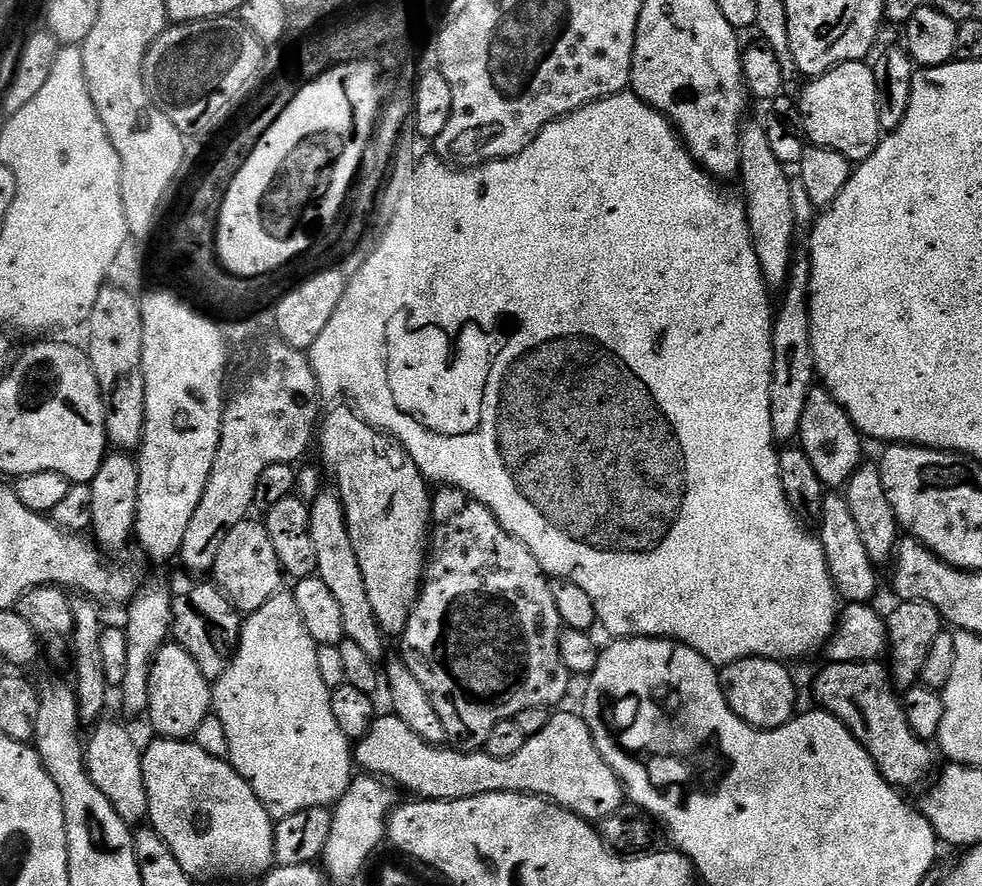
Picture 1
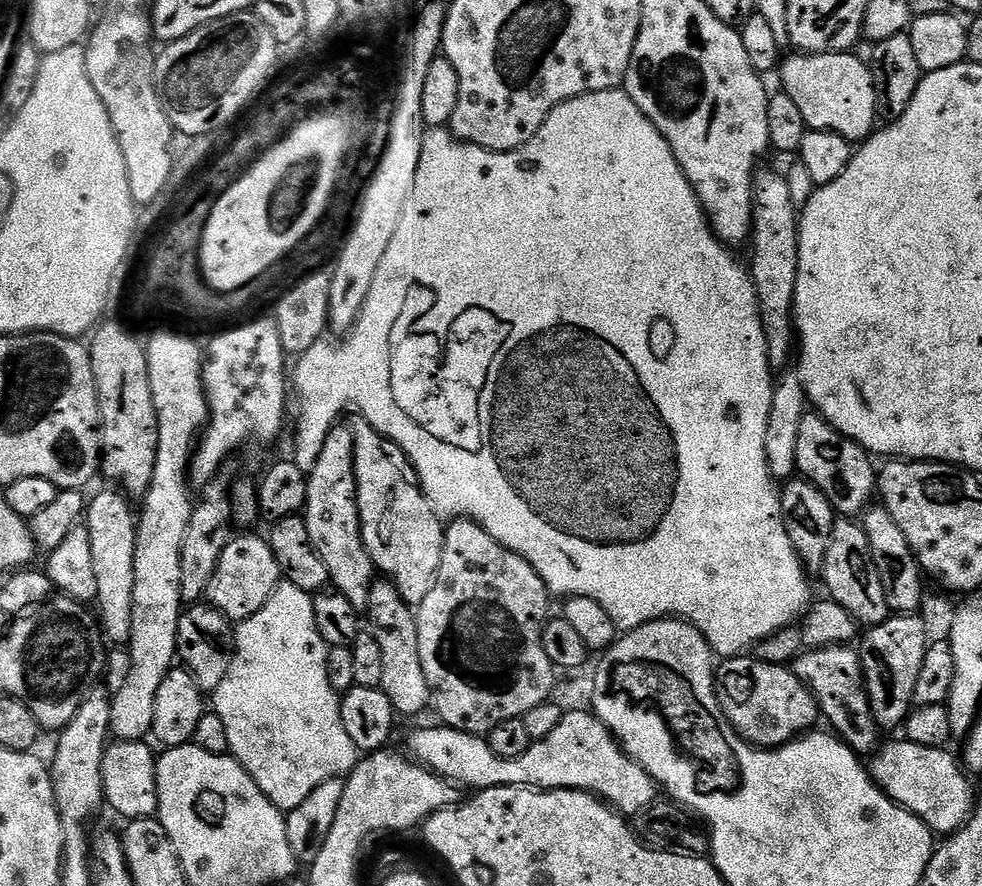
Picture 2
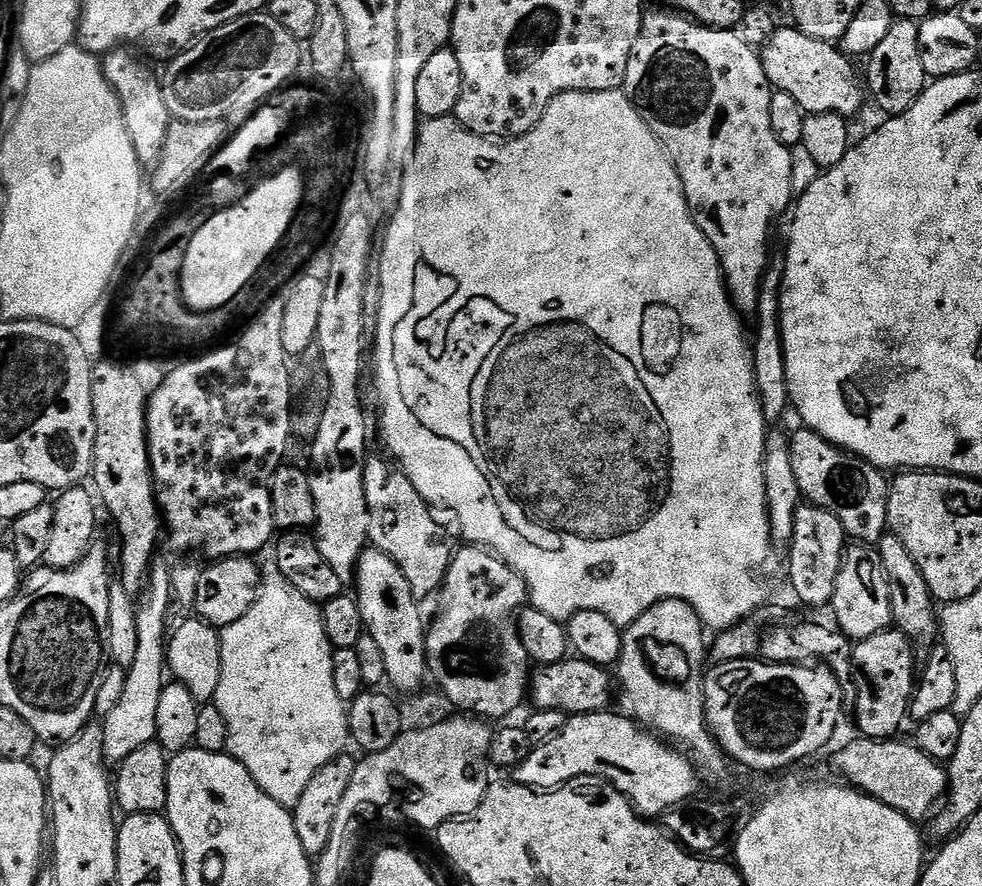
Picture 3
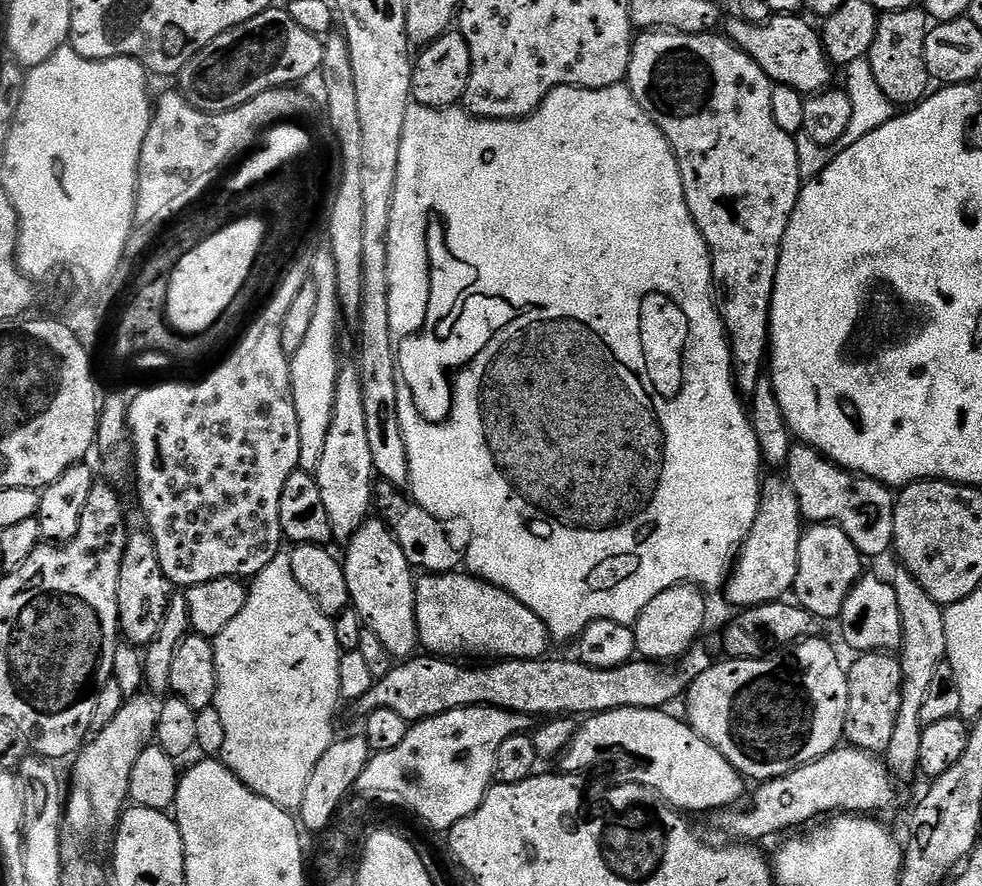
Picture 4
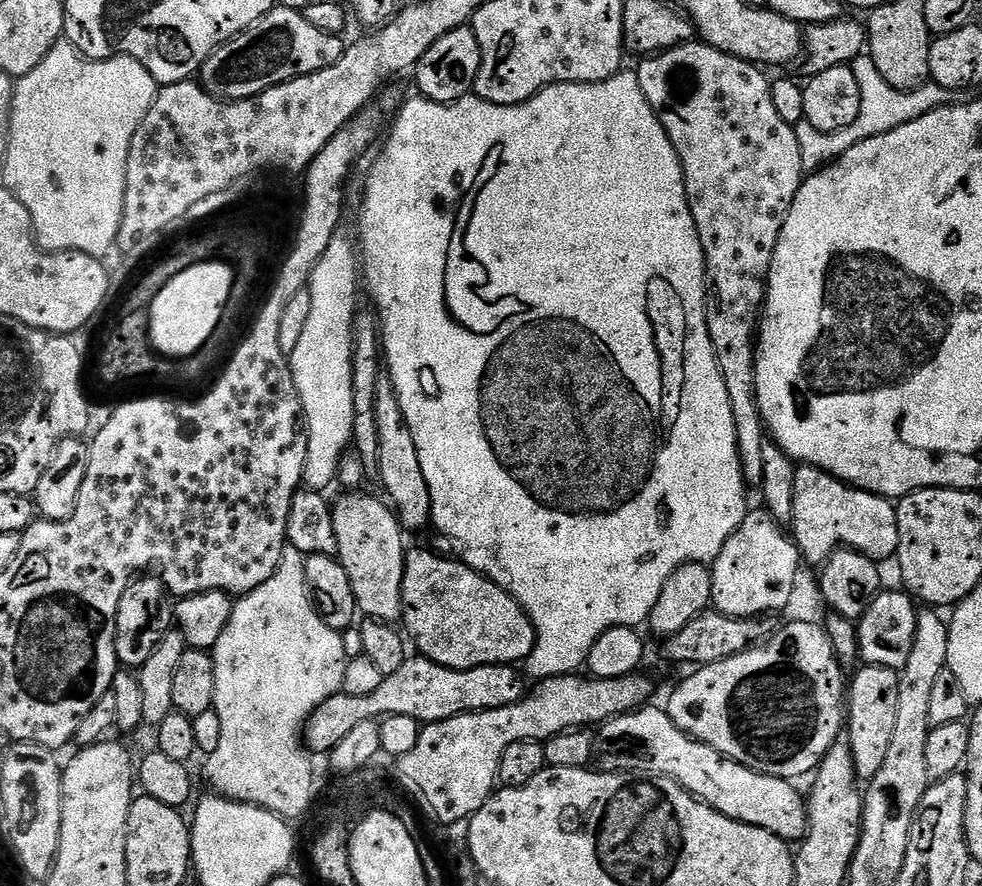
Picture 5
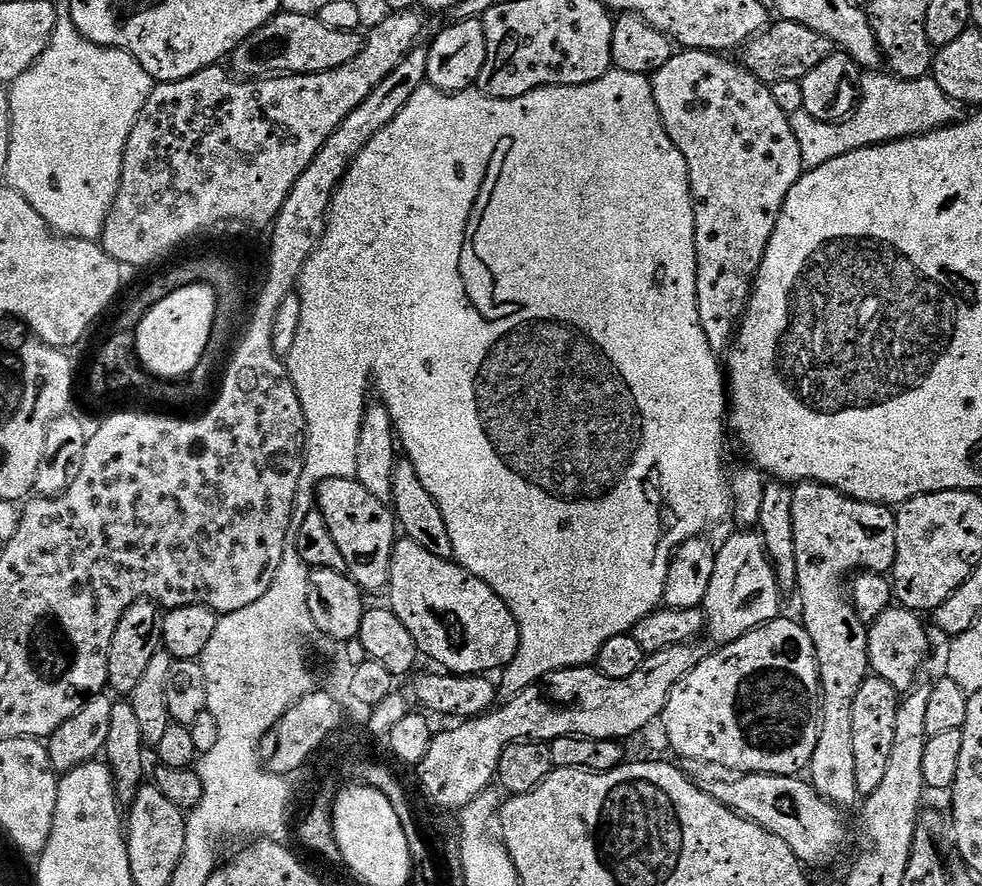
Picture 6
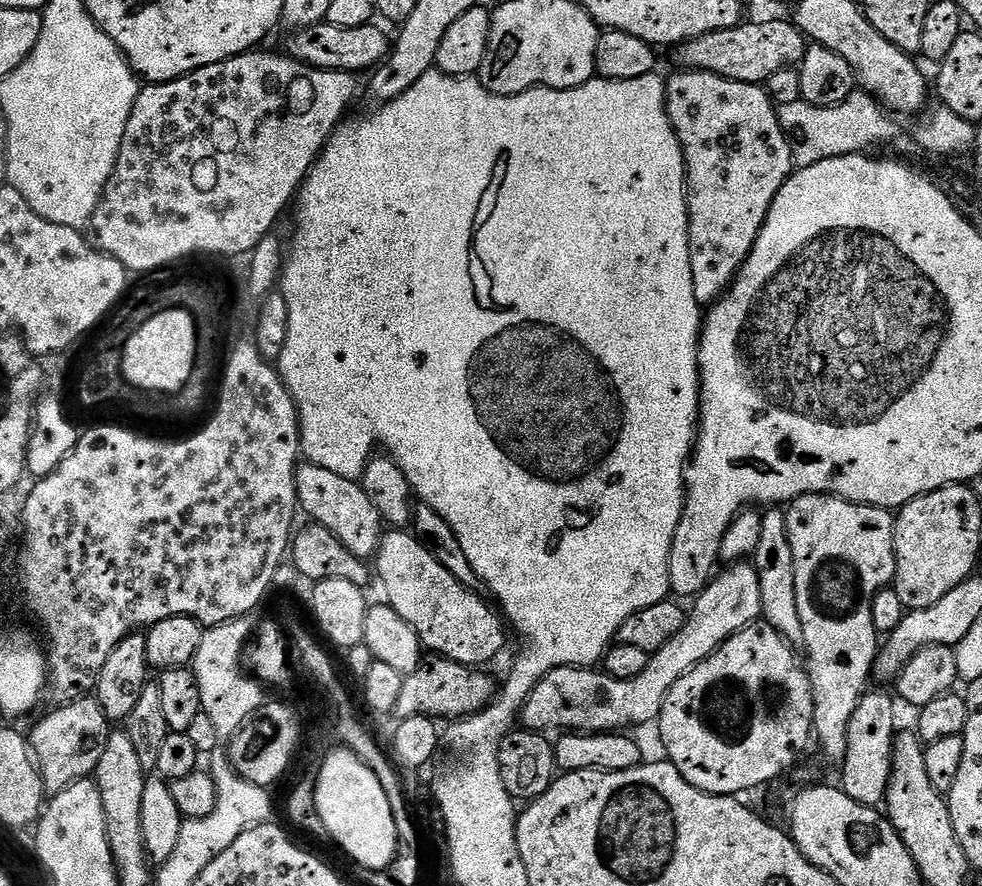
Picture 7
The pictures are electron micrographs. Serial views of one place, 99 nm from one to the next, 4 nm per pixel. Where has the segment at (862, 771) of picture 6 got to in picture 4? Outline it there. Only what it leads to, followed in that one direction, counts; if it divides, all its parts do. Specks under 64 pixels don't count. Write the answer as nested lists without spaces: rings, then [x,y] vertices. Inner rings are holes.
[[[865,652],[847,665],[848,701],[844,740],[851,747],[873,754],[887,753],[894,722],[898,722],[898,706],[902,706],[902,666],[895,655],[886,652]]]

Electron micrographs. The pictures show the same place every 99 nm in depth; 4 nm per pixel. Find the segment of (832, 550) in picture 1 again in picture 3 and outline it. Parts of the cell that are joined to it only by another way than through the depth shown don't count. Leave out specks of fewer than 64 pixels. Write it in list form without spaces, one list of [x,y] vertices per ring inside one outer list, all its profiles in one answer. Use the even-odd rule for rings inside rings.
[[[859,542],[847,545],[844,568],[838,574],[838,582],[834,586],[830,611],[836,615],[835,627],[853,642],[865,640],[879,632],[889,631],[893,627],[890,586],[886,578],[886,570],[882,566],[879,547]]]

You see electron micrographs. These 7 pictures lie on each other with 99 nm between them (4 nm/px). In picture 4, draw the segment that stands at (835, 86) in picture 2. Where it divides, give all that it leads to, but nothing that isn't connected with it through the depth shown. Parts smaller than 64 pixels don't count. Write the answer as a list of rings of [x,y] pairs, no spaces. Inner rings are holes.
[[[772,14],[761,24],[752,24],[741,18],[734,18],[728,24],[726,36],[733,44],[737,44],[751,60],[758,62],[760,69],[771,78],[773,84],[790,86],[805,94],[823,92],[833,83],[834,65],[824,52],[824,43],[820,40],[819,31],[815,27],[811,28],[802,17],[803,15],[800,14]]]

